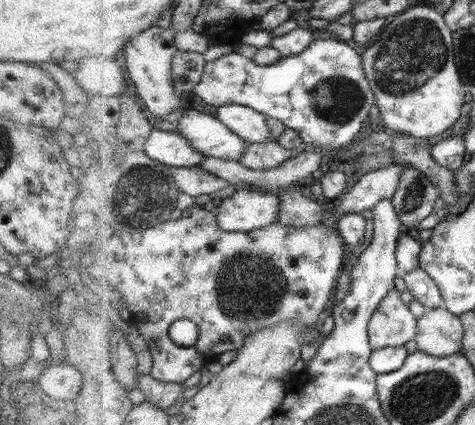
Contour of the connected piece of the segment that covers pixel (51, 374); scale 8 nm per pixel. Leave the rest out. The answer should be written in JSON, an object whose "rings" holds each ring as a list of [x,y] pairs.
{"rings":[[[66,362],[51,363],[40,372],[36,383],[48,398],[73,401],[80,392],[82,374]]]}

